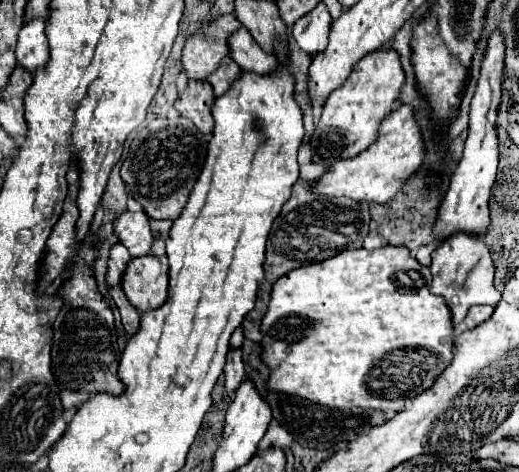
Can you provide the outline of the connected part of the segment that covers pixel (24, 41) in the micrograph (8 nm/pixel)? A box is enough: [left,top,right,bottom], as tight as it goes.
[17,19,49,71]

